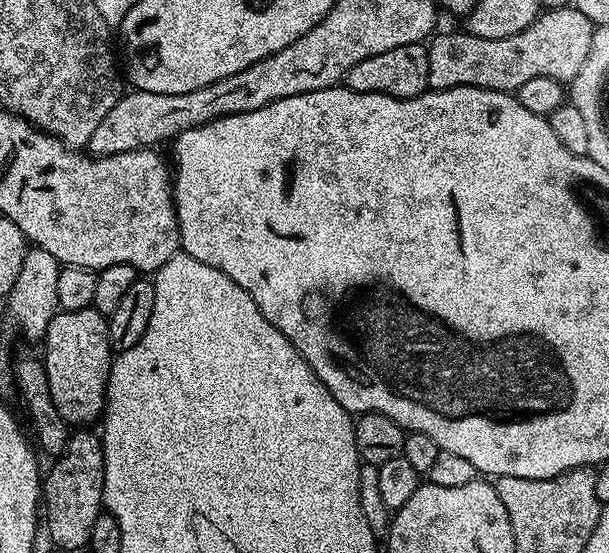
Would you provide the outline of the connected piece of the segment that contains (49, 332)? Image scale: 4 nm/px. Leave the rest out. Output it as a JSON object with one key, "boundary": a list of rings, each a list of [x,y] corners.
{"boundary":[[[93,306],[73,311],[59,310],[46,329],[42,346],[44,346],[42,358],[46,369],[46,381],[50,381],[50,397],[54,401],[54,409],[58,409],[64,422],[69,425],[92,425],[95,419],[97,422],[104,414],[104,394],[108,388],[114,358],[112,342],[108,339],[106,316]]]}

